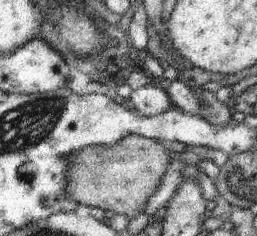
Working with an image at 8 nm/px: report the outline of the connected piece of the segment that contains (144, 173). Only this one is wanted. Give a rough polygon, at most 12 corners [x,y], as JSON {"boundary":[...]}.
{"boundary":[[125,136],[69,155],[64,196],[129,219],[171,163],[160,141]]}

